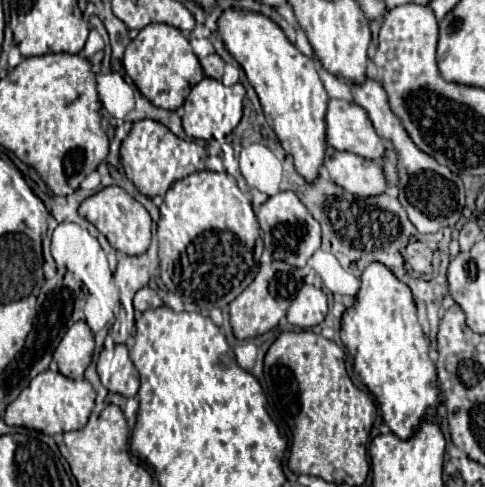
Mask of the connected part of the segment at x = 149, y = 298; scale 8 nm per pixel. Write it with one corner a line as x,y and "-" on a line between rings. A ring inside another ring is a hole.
147,286
147,288
141,288
141,290
135,294
133,306
135,306
135,310
145,312
145,310
151,310
151,308
159,308
159,306
163,306
163,302
161,302
161,298
157,296
157,292
151,290
151,288

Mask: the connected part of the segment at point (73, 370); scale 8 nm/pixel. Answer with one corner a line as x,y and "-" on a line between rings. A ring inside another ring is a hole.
75,322
63,340
59,342
53,360
59,366
59,372
67,378
83,378
85,368
93,360
93,332
85,322

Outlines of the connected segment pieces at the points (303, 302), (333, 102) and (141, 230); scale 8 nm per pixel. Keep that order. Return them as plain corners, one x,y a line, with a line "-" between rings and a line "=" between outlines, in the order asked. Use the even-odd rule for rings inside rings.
303,284
287,312
287,320
299,328
313,328
321,324
325,316
327,316
327,296
321,292
321,288
=
331,98
325,114
325,128
327,144
337,150
353,152
369,160
383,158
385,154
385,140
373,132
365,110
357,104
=
107,186
107,188
99,190
97,194
89,196
79,206
79,214
85,216
109,240
109,244
115,250
119,250
127,256
141,256
141,254
147,252
151,243
151,216
123,188

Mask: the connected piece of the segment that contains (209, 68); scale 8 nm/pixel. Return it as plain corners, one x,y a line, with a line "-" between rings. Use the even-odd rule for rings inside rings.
211,54
211,56
203,58
203,60
201,60
201,66
203,66
203,70
205,70
205,76
215,78
215,80
221,80
225,62
223,62
223,60
221,60
217,54

